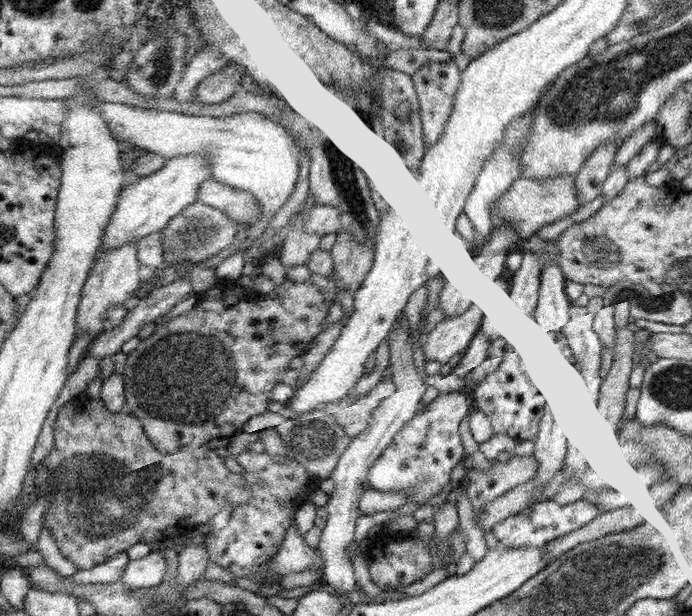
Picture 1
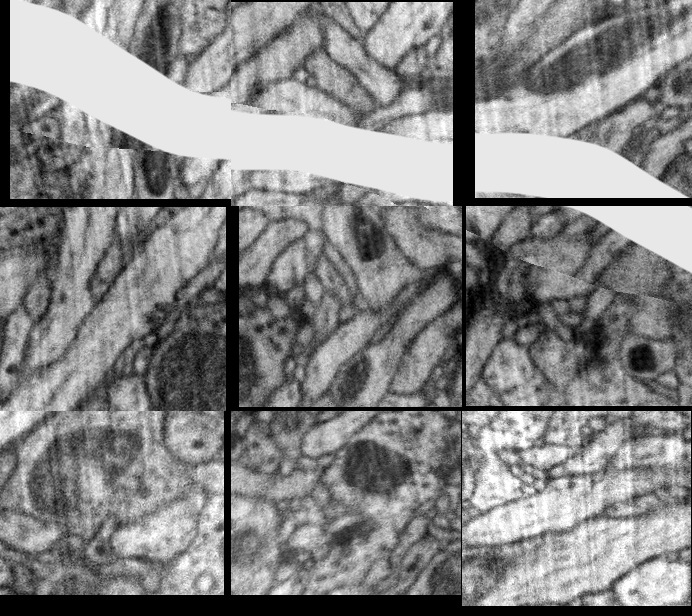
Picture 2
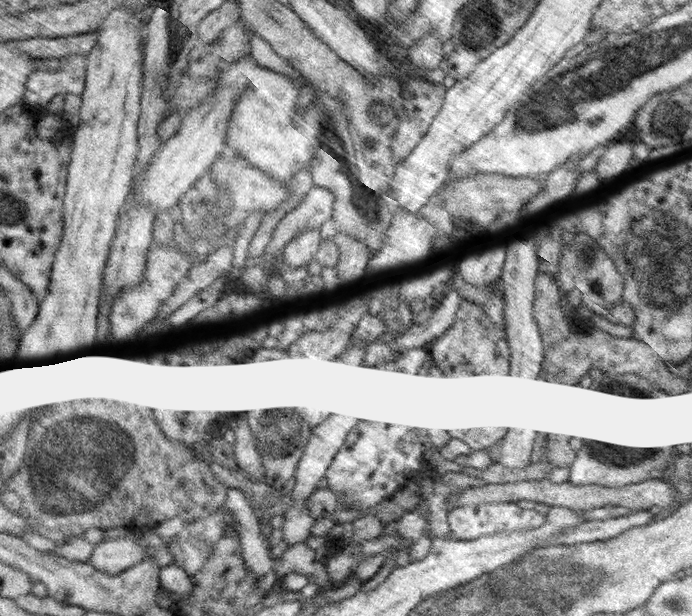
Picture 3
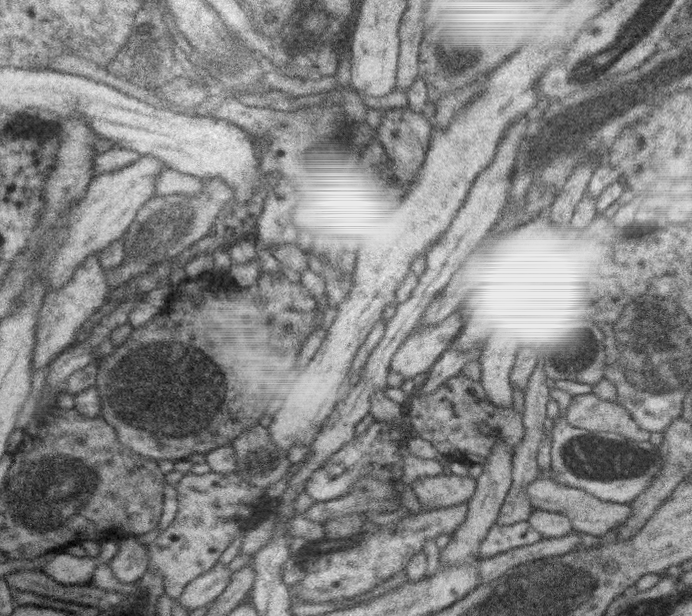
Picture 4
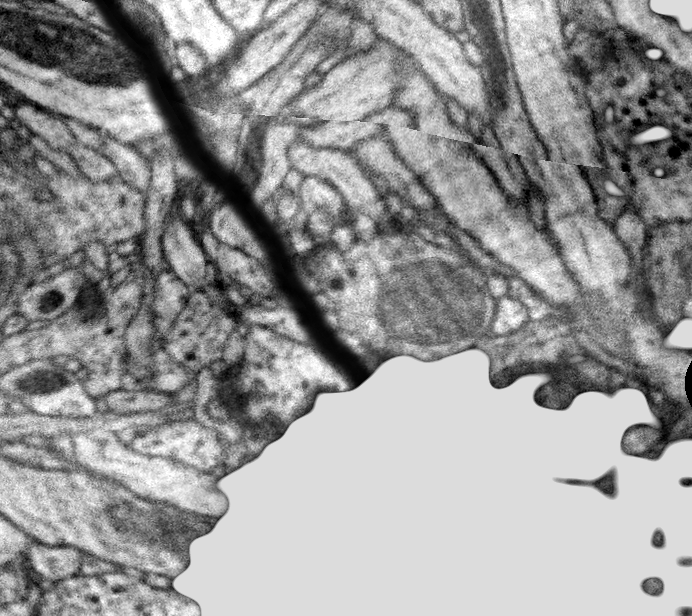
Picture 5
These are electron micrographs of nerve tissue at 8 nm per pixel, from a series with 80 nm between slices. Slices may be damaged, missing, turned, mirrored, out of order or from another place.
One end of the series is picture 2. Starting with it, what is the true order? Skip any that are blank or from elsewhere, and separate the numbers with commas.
2, 5, 3, 1, 4

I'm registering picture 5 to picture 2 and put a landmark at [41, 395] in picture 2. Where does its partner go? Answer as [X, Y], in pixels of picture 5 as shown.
[599, 308]

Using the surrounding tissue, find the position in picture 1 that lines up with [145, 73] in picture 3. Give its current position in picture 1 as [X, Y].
[121, 115]

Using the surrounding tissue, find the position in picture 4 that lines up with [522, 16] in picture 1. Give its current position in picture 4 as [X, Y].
[477, 63]

